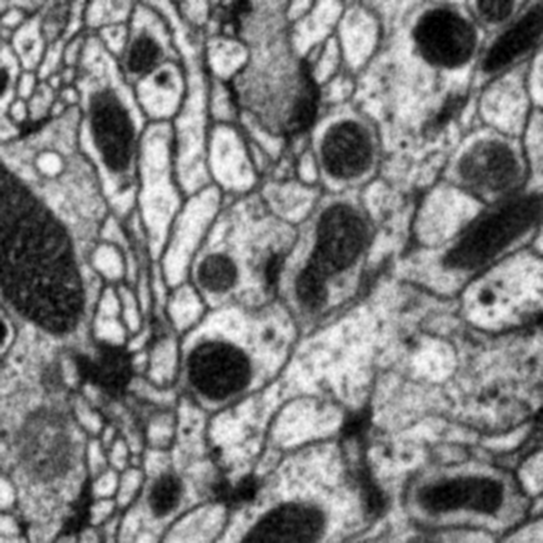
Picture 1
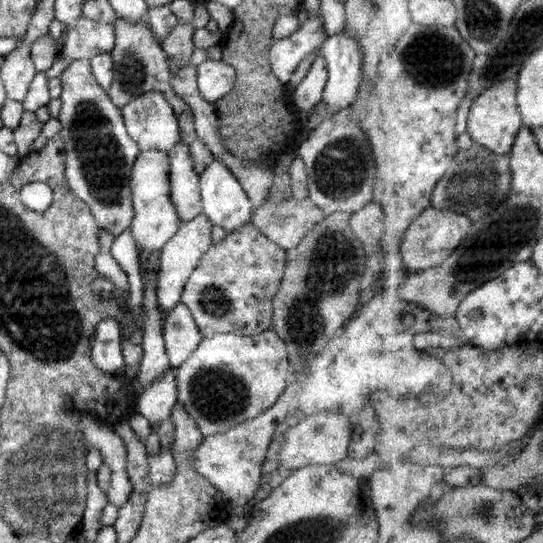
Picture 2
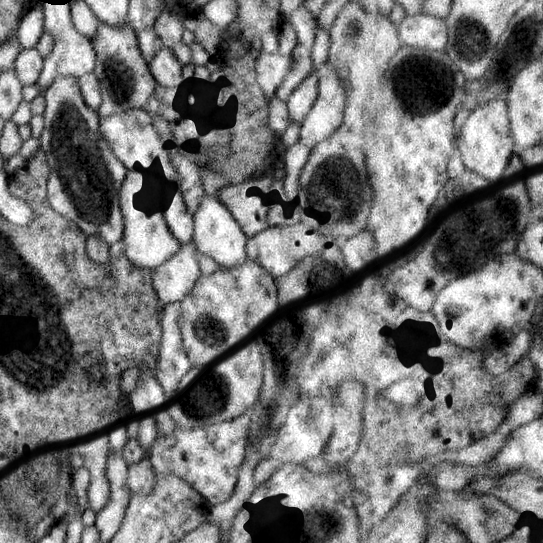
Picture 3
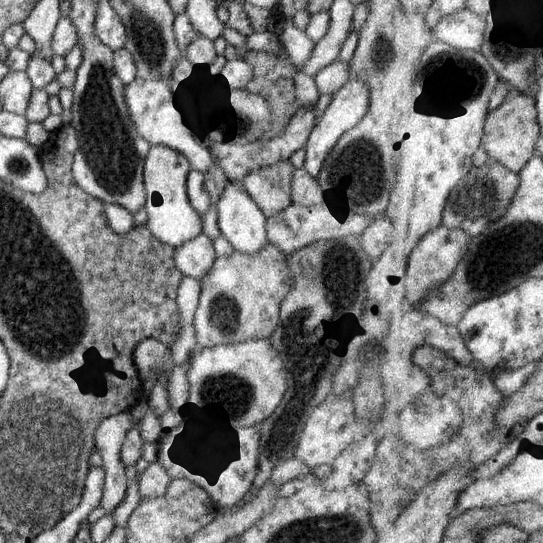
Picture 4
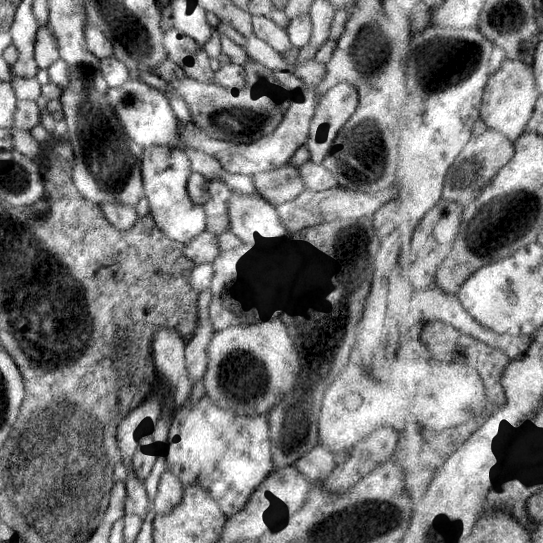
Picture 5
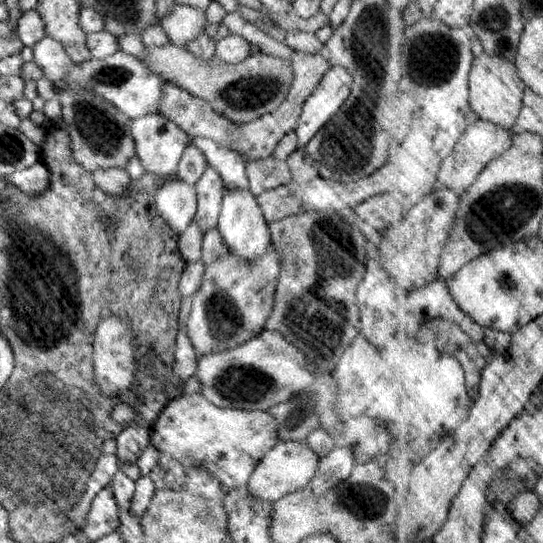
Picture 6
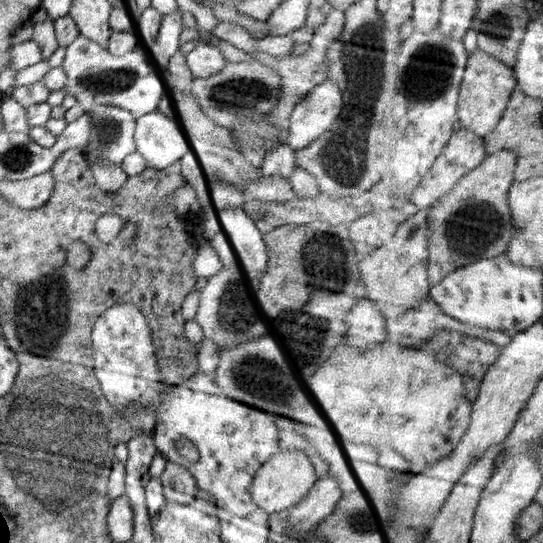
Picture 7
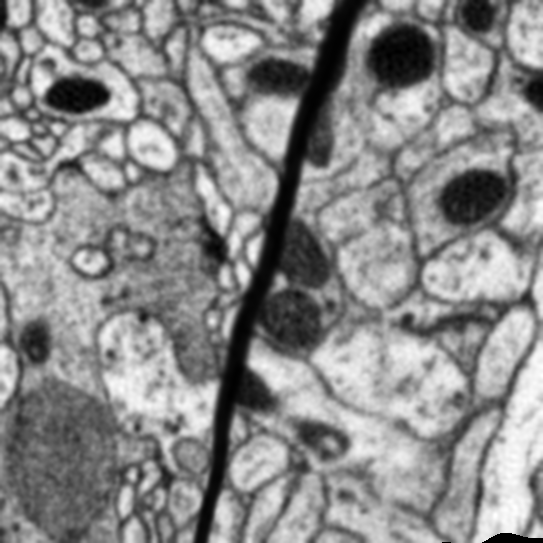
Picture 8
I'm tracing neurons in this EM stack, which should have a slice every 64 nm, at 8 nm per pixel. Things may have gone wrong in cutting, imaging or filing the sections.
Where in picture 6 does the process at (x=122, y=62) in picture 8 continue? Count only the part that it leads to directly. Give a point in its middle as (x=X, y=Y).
(x=259, y=86)

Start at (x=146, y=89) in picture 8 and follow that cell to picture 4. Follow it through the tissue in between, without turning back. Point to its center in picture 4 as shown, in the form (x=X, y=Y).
(x=237, y=160)

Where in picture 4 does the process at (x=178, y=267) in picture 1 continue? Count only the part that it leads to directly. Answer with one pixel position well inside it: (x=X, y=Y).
(x=194, y=260)

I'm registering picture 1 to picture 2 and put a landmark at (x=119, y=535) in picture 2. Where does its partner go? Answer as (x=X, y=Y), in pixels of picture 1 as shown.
(x=118, y=508)

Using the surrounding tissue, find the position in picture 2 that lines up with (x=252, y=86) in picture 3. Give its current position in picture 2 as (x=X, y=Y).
(x=262, y=66)

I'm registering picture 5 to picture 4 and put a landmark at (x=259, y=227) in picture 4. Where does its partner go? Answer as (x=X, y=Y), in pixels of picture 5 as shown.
(x=269, y=213)

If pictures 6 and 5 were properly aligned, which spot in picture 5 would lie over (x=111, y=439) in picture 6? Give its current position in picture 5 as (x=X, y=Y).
(x=121, y=469)

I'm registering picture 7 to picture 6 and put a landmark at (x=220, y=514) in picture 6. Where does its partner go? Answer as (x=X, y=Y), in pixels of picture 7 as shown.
(x=220, y=522)

